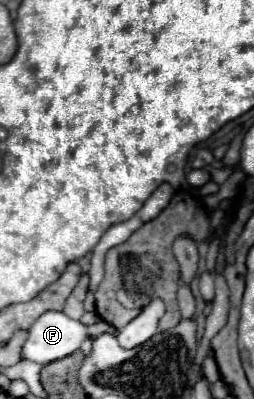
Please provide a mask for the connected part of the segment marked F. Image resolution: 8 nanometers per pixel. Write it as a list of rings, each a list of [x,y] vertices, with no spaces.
[[[45,311],[29,329],[27,341],[23,343],[21,357],[47,365],[55,359],[71,355],[83,343],[83,339],[93,333],[93,337],[101,335],[101,331],[113,333],[113,327],[101,327],[99,323],[89,329],[81,321],[69,319],[63,311]]]

